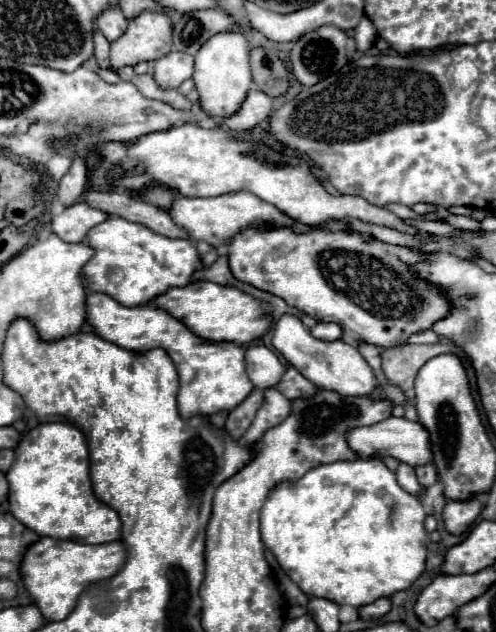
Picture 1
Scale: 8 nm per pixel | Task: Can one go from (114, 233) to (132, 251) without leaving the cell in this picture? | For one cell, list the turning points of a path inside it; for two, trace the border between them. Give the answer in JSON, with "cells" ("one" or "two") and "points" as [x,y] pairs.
{"cells":"one","points":[[123,244]]}

